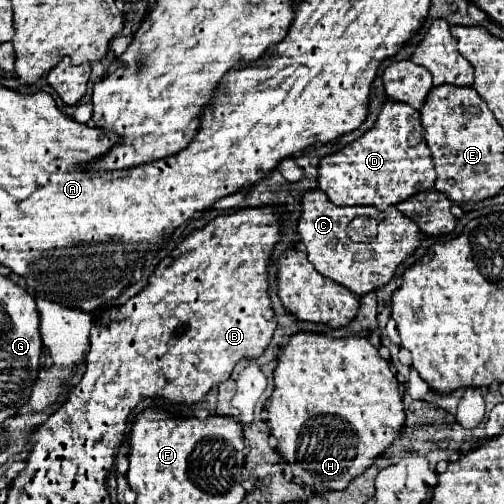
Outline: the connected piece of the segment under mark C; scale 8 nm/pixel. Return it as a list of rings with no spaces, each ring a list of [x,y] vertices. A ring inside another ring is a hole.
[[[321,189],[307,191],[303,195],[301,207],[303,213],[299,219],[299,235],[305,243],[309,261],[321,275],[333,279],[335,283],[341,283],[357,297],[387,285],[395,275],[399,263],[411,257],[421,245],[421,229],[417,227],[417,223],[413,223],[395,207],[389,207],[387,211],[379,211],[377,207],[337,207],[327,199],[327,195]],[[355,217],[377,219],[377,237],[367,243],[355,243],[351,239],[345,239],[345,229]]]

